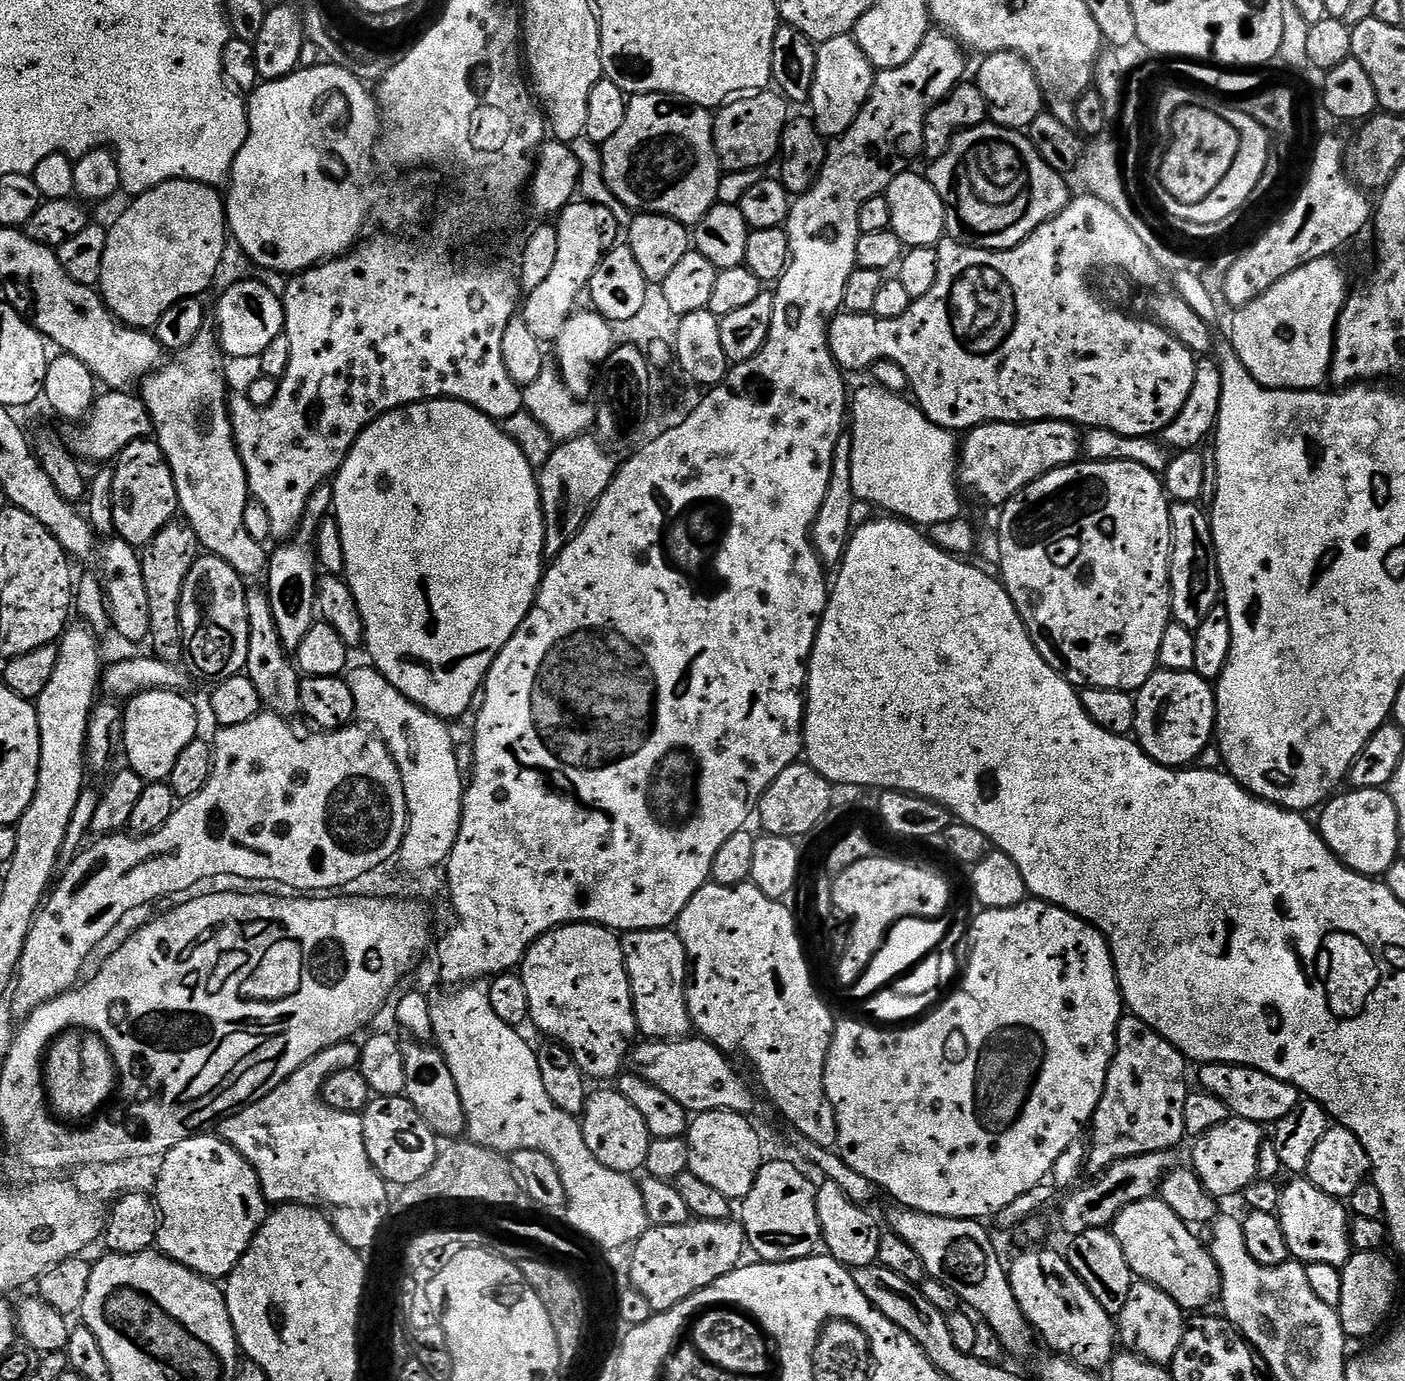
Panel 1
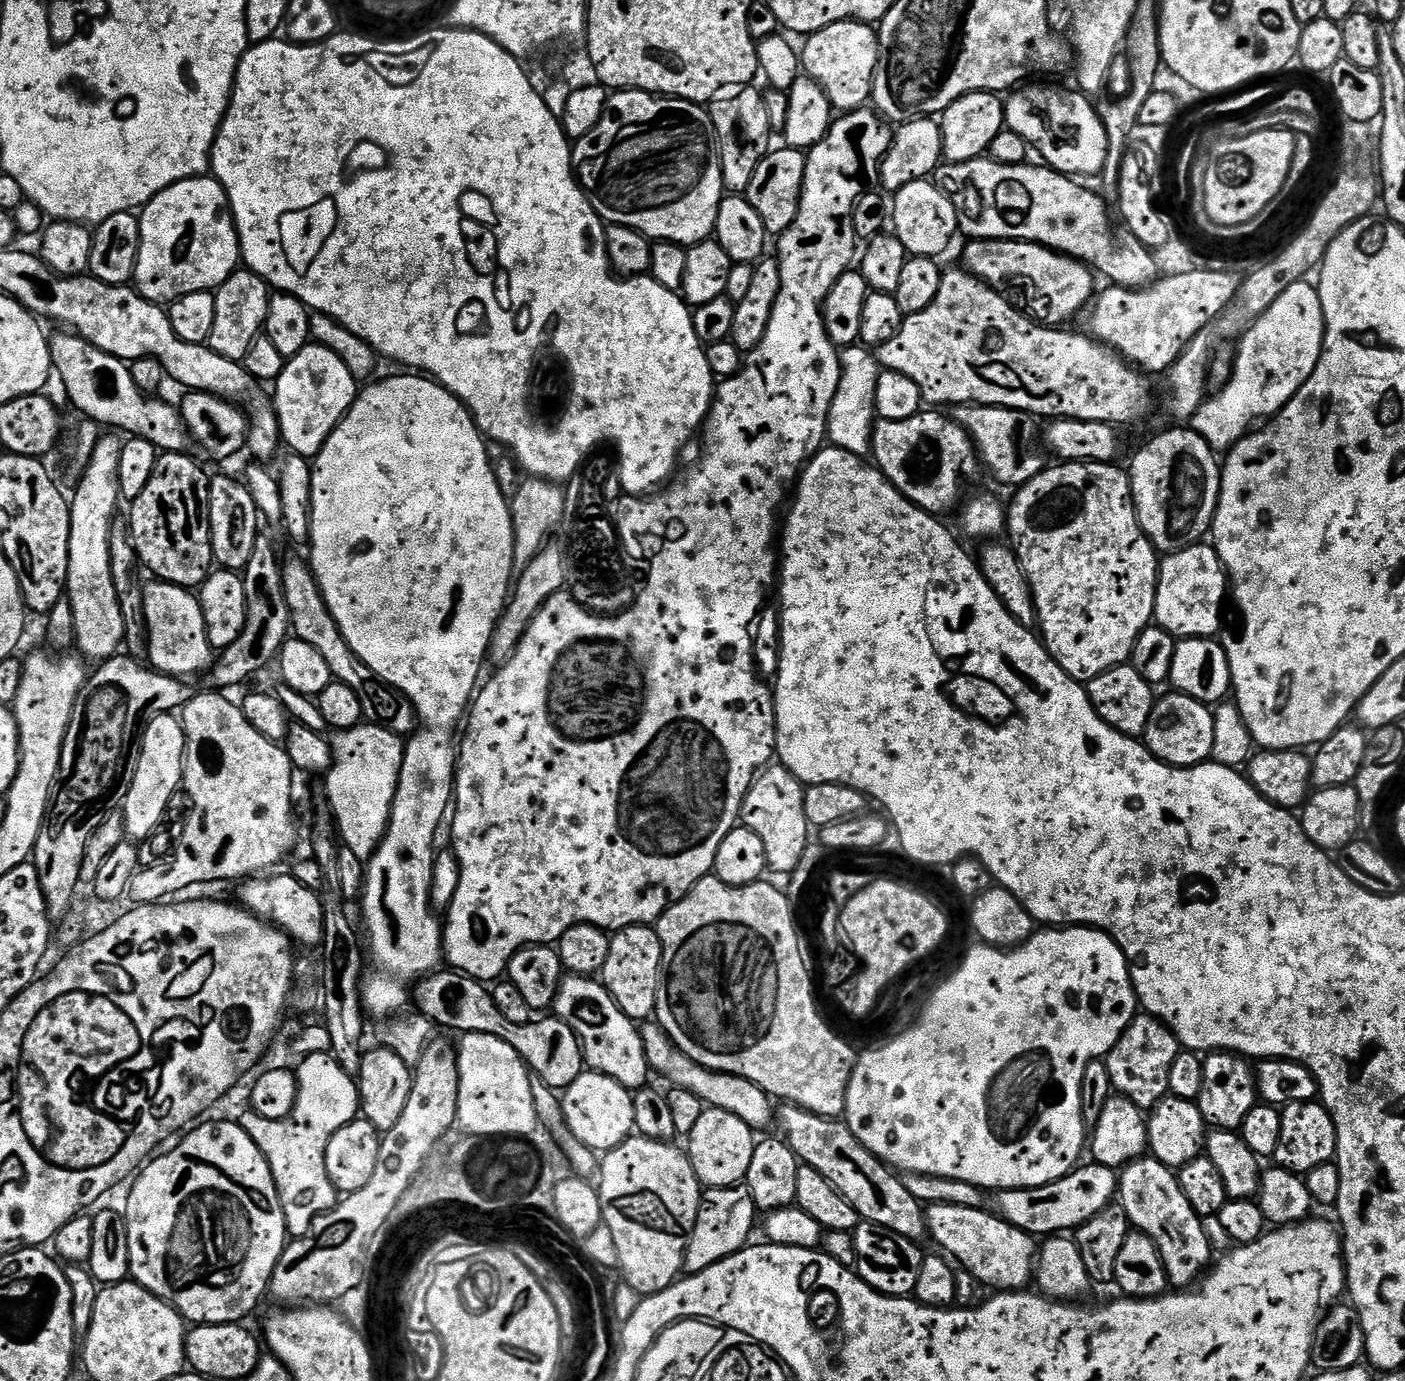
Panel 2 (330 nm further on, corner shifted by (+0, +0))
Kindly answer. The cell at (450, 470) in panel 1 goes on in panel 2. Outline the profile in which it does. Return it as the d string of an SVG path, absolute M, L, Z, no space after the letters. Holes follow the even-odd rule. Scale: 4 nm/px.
M404 374L408 376L392 376L389 380L380 380L377 384L372 384L368 389L361 391L357 395L356 401L353 402L352 408L344 417L342 422L330 434L330 438L322 446L322 450L314 458L314 467L312 469L312 534L310 537L310 549L312 548L312 560L310 559L310 567L313 574L316 576L318 586L324 595L326 606L330 610L330 614L334 618L334 622L338 622L338 630L346 638L346 642L350 646L350 650L354 650L354 654L358 654L358 658L362 658L362 662L377 678L384 681L384 683L396 689L401 696L410 698L412 709L416 711L416 718L418 727L411 736L407 737L404 746L404 757L402 758L402 766L400 767L400 777L398 778L398 786L391 793L392 808L390 807L390 815L388 817L388 826L384 829L384 836L380 839L380 844L376 847L375 854L366 862L364 870L364 886L362 893L362 903L364 902L364 928L368 931L368 946L366 942L366 952L370 957L372 955L372 973L367 973L366 979L362 984L362 999L363 1007L373 1012L376 1016L381 1018L391 1017L393 1014L400 1014L405 1011L403 1009L410 1004L410 986L417 983L418 978L423 978L437 967L436 963L441 963L442 953L444 950L444 933L442 931L442 920L434 914L432 907L432 875L434 874L434 862L436 861L436 854L438 851L436 844L436 834L441 831L440 823L442 822L442 813L445 811L446 805L453 803L454 789L456 787L456 769L458 767L458 729L461 727L462 721L465 719L466 713L469 711L470 705L474 699L474 693L477 691L478 685L481 683L482 675L480 676L480 667L483 666L484 660L486 664L486 657L488 656L488 648L492 645L492 636L495 633L496 625L500 621L500 617L504 613L505 605L510 599L510 589L514 584L514 569L516 563L514 562L514 526L512 525L512 510L510 502L502 494L502 490L498 490L498 482L496 481L496 469L493 461L488 461L488 448L483 436L480 434L475 422L472 420L472 414L468 411L467 406L462 403L452 392L447 392L441 384L436 383L435 380L423 374Z

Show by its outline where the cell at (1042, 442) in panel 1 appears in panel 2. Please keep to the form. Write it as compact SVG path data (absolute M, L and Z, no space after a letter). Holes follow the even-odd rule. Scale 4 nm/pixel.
M921 410L917 416L902 422L890 422L877 419L872 430L871 459L875 467L884 473L889 482L911 502L917 504L923 512L944 514L960 500L960 480L968 480L976 471L981 471L975 444L968 436L968 431L956 423L951 415L939 416L936 410Z

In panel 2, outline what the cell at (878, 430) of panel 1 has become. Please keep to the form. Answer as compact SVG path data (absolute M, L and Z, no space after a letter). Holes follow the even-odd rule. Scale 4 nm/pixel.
M848 346L840 352L840 385L828 415L828 440L831 447L841 448L861 458L871 453L876 411L874 390L878 390L881 371L879 360L867 347Z

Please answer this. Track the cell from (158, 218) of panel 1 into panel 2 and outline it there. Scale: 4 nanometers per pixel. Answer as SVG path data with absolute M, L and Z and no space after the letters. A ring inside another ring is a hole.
M211 175L193 176L191 180L183 180L162 190L149 204L144 205L139 217L140 249L134 287L150 303L167 306L186 294L211 292L221 288L237 271L242 257L232 207L226 190Z

